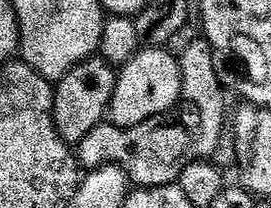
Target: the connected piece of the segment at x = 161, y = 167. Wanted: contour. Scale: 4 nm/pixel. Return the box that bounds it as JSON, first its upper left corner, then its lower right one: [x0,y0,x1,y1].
[99,38,224,188]

